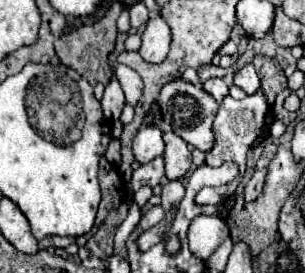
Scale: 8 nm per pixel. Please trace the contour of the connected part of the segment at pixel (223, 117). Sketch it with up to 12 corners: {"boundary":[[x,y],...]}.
{"boundary":[[261,92],[227,96],[213,122],[215,146],[207,166],[237,162],[245,174],[247,150],[267,114]]}

